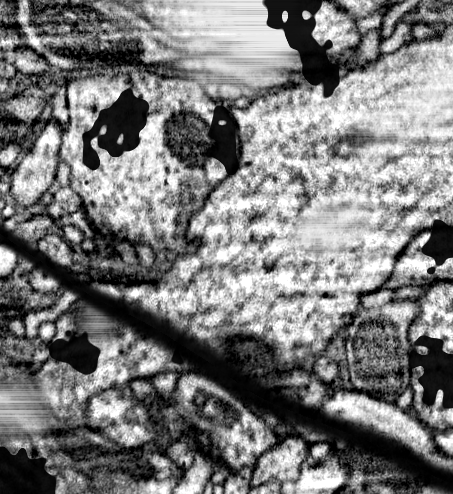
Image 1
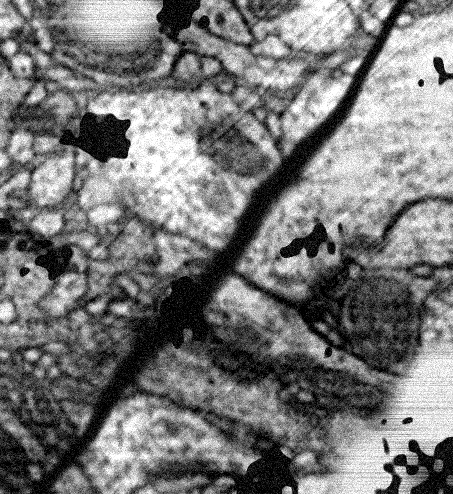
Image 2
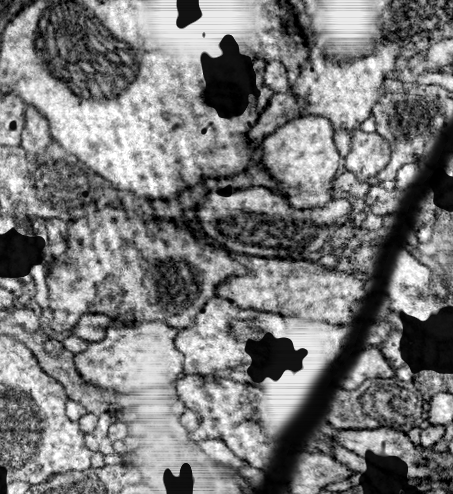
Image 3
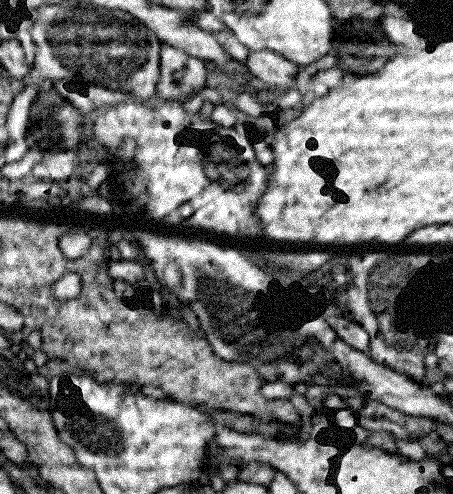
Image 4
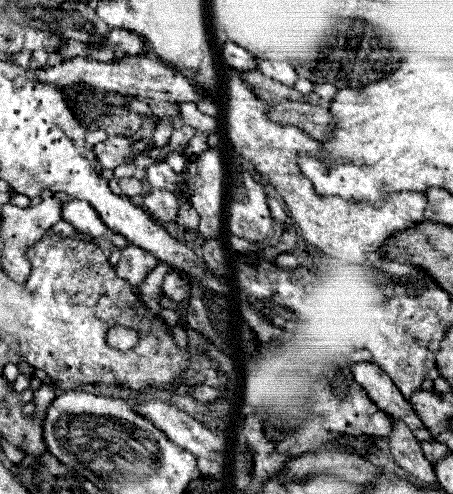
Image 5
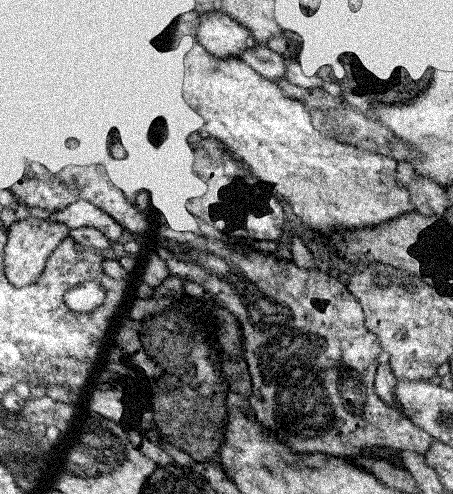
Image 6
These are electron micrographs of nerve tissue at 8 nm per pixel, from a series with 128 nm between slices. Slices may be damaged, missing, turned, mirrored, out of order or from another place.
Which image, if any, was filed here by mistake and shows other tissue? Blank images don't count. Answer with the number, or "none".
3

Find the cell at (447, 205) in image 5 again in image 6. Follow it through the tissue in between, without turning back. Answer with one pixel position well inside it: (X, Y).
(430, 200)

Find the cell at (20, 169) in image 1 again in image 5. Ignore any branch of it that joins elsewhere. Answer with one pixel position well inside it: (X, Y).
(22, 227)

